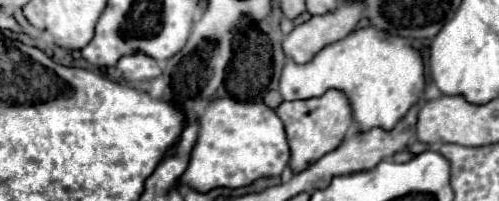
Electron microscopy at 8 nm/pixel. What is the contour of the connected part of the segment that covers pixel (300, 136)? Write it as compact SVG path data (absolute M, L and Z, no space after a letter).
M329 89L321 97L283 101L275 111L281 117L285 131L287 131L287 139L291 145L293 171L303 171L303 167L307 167L307 163L313 163L315 159L321 159L325 153L339 147L339 143L343 141L343 137L353 121L353 109L351 109L349 97L339 89Z

